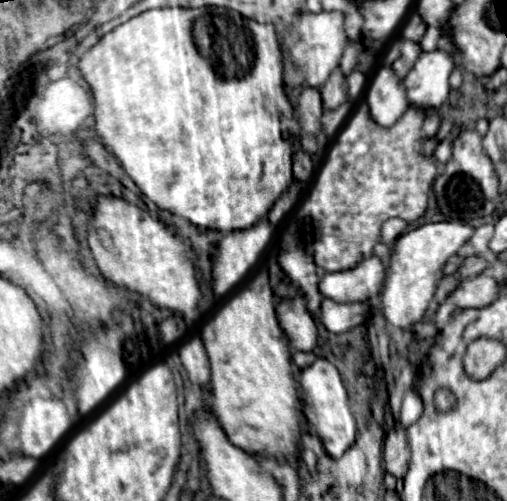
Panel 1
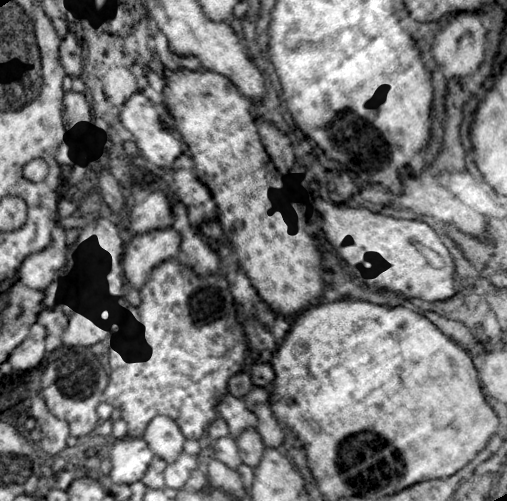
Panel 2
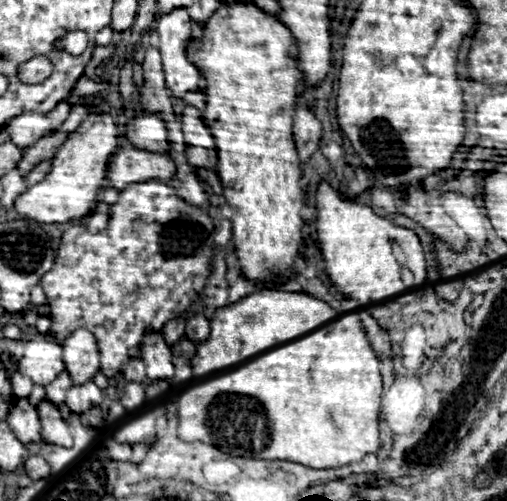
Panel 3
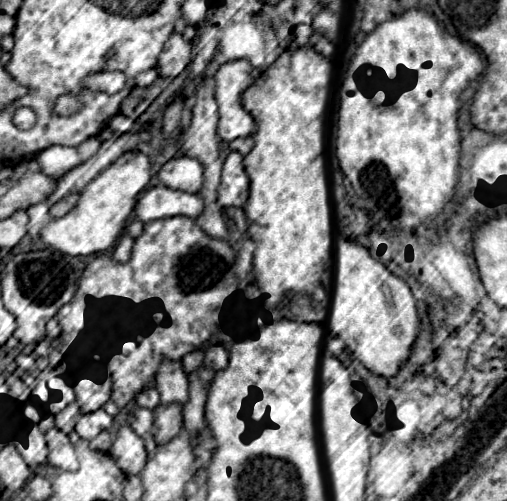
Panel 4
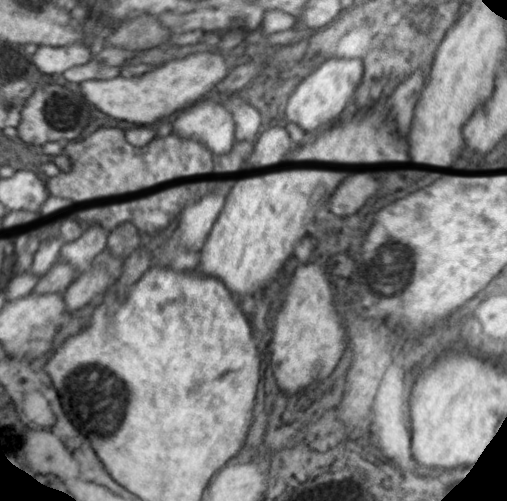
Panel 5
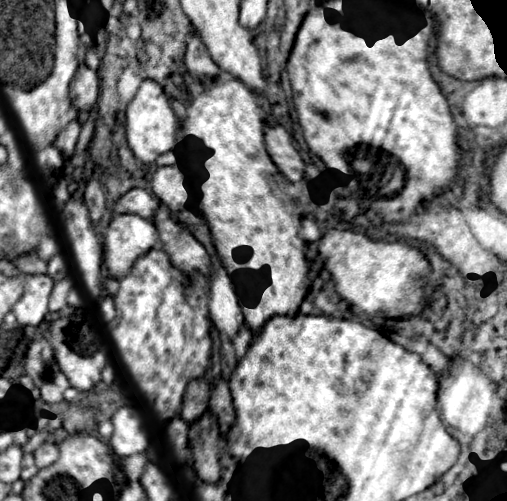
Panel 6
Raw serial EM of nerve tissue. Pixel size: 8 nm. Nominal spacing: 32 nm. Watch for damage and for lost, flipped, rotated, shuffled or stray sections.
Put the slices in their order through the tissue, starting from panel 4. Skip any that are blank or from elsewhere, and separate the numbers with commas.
4, 3, 2, 1, 5, 6

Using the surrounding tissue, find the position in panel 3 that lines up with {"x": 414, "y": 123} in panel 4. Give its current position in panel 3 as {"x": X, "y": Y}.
{"x": 414, "y": 78}

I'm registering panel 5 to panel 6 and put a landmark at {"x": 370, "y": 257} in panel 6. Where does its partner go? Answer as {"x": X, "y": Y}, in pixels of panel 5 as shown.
{"x": 317, "y": 317}

